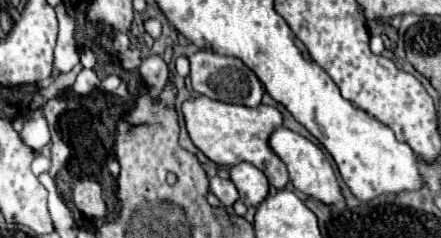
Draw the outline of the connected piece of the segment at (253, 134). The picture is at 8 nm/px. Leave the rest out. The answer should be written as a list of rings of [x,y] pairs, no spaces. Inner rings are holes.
[[[198,95],[194,99],[188,99],[182,103],[182,115],[186,121],[188,135],[192,143],[216,165],[238,165],[242,161],[252,163],[258,167],[274,185],[276,189],[284,189],[288,183],[288,171],[286,165],[280,161],[280,157],[268,147],[270,133],[282,123],[282,115],[272,105],[258,105],[258,107],[246,107],[246,105],[234,105],[234,103],[222,103],[208,99],[204,95]]]

